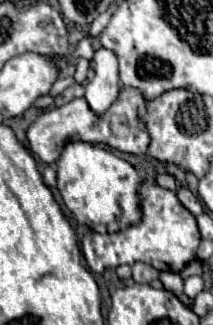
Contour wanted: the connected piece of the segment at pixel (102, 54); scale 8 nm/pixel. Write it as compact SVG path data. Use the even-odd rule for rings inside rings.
M109 49L95 51L93 57L93 73L85 85L85 99L93 113L101 117L113 101L117 101L119 93L119 71L117 57Z

